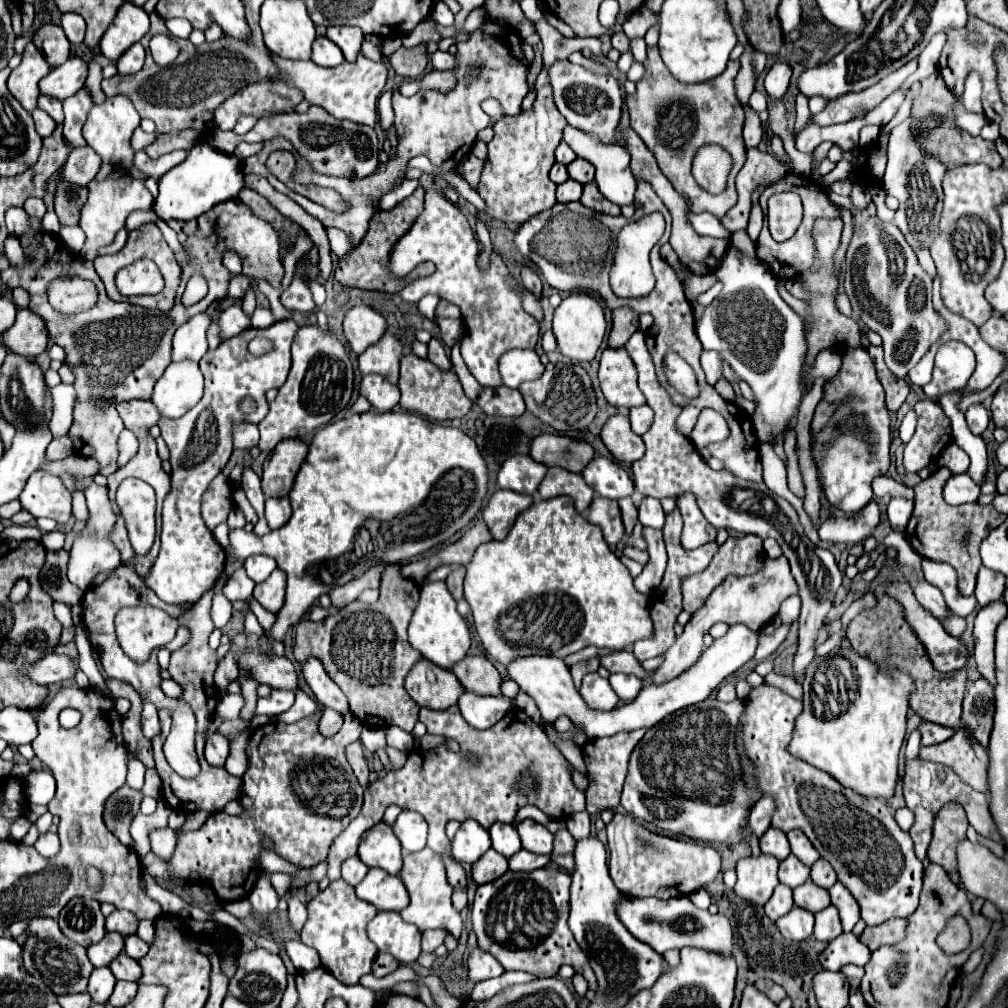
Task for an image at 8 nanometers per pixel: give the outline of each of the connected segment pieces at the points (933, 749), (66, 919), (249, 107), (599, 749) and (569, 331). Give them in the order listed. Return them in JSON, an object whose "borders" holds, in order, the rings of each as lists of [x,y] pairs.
{"borders":[[[[962,728],[956,730],[954,736],[942,744],[920,748],[922,760],[950,766],[968,786],[988,792],[988,760],[984,760],[984,756],[984,750],[982,758],[976,754],[974,740]]],[[[72,898],[58,916],[60,930],[76,944],[88,948],[104,938],[104,916],[94,898]]],[[[258,82],[228,98],[214,114],[220,130],[232,130],[242,114],[260,118],[264,112],[292,112],[304,100],[298,88],[284,82]]],[[[644,728],[632,730],[632,732],[618,732],[616,736],[596,738],[596,740],[590,740],[582,746],[584,762],[588,766],[588,772],[594,778],[594,782],[586,790],[586,810],[591,816],[600,814],[606,808],[616,808],[620,804],[620,794],[622,794],[622,784],[624,784],[626,772],[628,772],[630,754],[644,734],[646,734]]],[[[586,292],[568,294],[554,312],[554,334],[558,340],[558,350],[572,360],[580,360],[580,362],[594,360],[594,356],[604,340],[604,332],[606,332],[604,308],[594,296],[590,296]]]]}

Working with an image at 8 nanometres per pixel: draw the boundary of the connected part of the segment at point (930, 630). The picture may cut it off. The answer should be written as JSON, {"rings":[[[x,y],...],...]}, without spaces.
{"rings":[[[896,580],[890,582],[890,584],[886,586],[886,594],[892,596],[894,600],[898,600],[898,602],[902,604],[902,608],[904,608],[904,620],[906,620],[908,626],[916,632],[918,640],[924,644],[926,654],[928,654],[930,662],[934,664],[934,668],[936,668],[938,672],[944,672],[944,674],[946,674],[946,672],[954,672],[954,670],[964,668],[966,658],[968,658],[968,652],[966,652],[966,646],[962,644],[962,640],[952,638],[952,636],[942,628],[942,624],[940,624],[926,608],[922,608],[922,606],[918,604],[918,600],[916,600],[912,588],[910,588],[906,582],[896,582]]]}

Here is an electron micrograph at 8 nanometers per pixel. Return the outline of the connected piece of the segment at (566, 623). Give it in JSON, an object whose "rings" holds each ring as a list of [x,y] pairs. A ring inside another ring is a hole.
{"rings":[[[556,496],[532,504],[516,518],[502,542],[478,546],[474,558],[466,564],[464,598],[472,608],[474,626],[482,646],[504,666],[518,656],[532,654],[564,658],[586,646],[628,650],[634,642],[652,638],[648,596],[634,588],[628,568],[608,548],[600,528],[574,510],[570,496]]]}

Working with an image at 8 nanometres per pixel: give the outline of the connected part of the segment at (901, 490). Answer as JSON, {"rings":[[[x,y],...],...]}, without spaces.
{"rings":[[[879,476],[872,482],[873,493],[876,497],[889,495],[890,497],[903,496],[913,500],[915,493],[913,488],[907,487],[900,482],[894,482],[890,476]]]}

